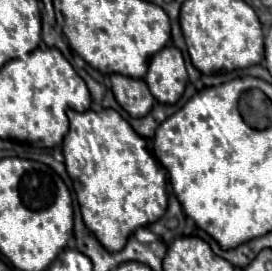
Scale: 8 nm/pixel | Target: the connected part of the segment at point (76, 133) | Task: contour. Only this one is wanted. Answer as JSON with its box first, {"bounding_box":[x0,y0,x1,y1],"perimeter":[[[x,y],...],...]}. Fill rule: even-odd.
{"bounding_box":[63,108,167,250],"perimeter":[[[113,108],[101,112],[69,110],[67,116],[71,126],[63,138],[63,156],[83,222],[107,250],[123,250],[123,242],[137,228],[149,226],[165,214],[167,170]]]}

